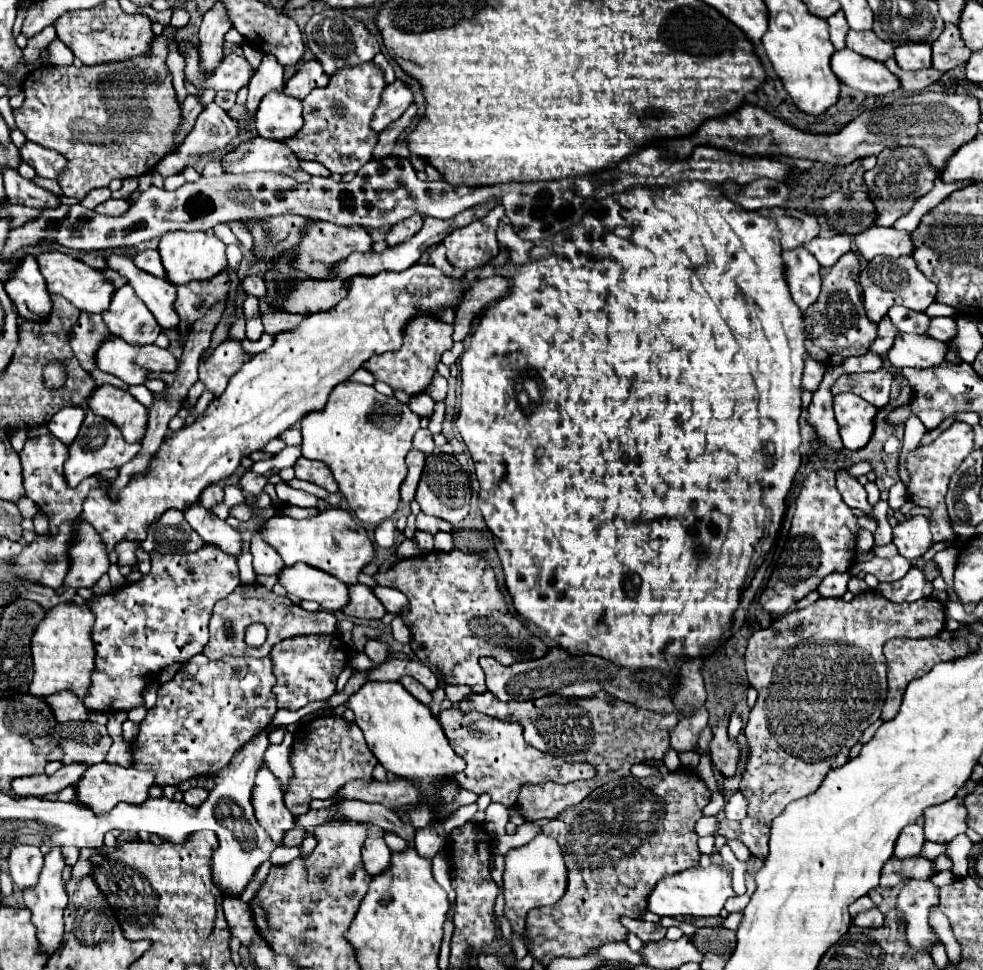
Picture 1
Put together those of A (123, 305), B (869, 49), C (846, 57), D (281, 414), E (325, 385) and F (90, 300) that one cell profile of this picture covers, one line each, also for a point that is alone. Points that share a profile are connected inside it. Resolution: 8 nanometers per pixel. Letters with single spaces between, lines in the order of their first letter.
A
B
C
D E
F

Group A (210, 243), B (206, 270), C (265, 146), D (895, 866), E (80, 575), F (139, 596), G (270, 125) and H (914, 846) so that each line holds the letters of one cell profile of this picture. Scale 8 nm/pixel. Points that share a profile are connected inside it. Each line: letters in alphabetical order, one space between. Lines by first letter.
A B
C
D
E
F
G
H

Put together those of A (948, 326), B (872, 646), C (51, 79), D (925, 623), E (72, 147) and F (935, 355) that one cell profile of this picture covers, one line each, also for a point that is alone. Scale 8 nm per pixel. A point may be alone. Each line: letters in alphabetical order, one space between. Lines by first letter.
A
B D
C E
F

